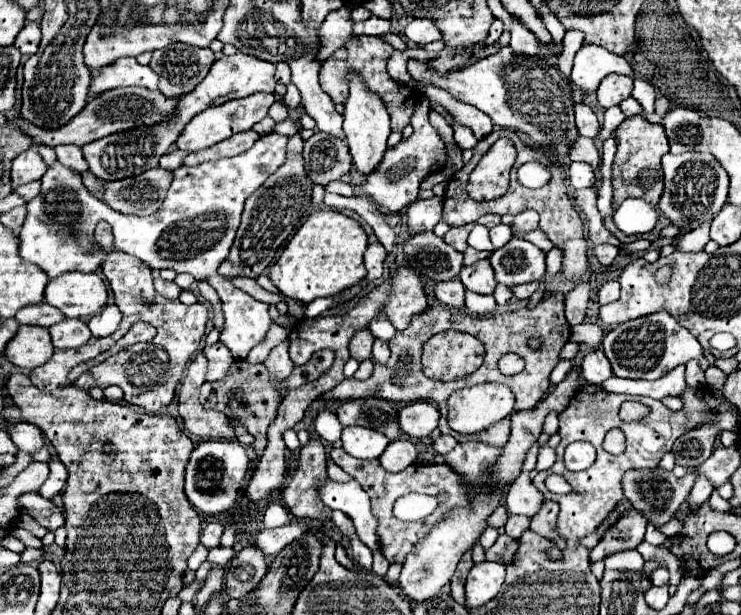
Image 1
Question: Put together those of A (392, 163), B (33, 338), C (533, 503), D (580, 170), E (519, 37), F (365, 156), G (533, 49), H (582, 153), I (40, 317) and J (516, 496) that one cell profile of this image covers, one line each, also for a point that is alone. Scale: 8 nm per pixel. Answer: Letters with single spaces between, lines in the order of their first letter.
A
B
C J
D
E G
F
H
I

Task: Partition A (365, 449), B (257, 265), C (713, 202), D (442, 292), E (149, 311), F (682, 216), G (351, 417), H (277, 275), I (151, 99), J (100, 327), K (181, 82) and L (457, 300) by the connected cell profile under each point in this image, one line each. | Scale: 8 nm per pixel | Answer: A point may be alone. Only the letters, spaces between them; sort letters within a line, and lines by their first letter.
A
B
C F
D L
E
G
H
I
J
K

